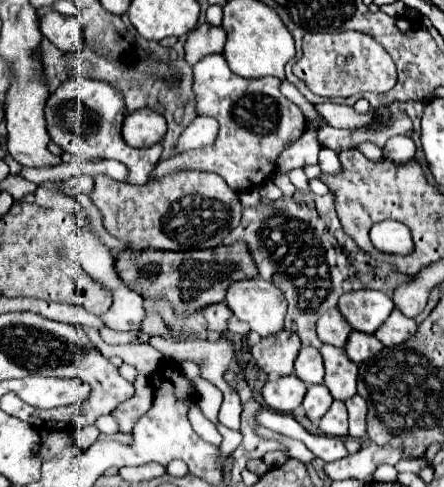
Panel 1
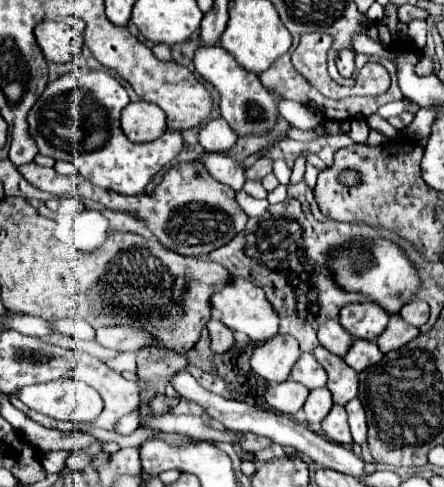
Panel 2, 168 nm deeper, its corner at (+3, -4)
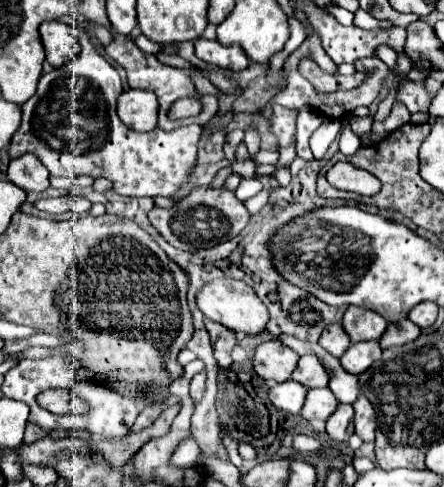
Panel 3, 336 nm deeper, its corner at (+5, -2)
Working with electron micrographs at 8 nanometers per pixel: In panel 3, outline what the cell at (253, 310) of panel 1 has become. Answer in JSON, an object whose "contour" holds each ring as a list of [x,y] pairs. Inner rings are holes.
{"contour":[[[230,277],[212,279],[210,283],[206,283],[196,293],[196,305],[204,313],[204,317],[218,321],[232,331],[242,331],[246,335],[262,333],[268,323],[268,311],[266,311],[264,303],[260,303],[260,299],[254,295],[254,291],[244,281],[236,281]]]}

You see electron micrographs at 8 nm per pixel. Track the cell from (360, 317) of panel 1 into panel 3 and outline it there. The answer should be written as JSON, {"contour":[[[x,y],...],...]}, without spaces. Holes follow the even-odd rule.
{"contour":[[[348,307],[344,313],[342,327],[350,335],[352,343],[358,343],[358,341],[380,339],[388,327],[388,321],[384,321],[374,311],[368,311],[362,307]]]}

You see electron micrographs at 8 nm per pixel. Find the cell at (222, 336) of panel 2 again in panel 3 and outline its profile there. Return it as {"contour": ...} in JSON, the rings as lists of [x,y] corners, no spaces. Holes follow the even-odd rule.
{"contour":[[[206,319],[206,329],[212,337],[212,347],[214,347],[214,359],[218,361],[220,369],[230,369],[232,367],[232,349],[236,345],[236,335],[228,327]]]}

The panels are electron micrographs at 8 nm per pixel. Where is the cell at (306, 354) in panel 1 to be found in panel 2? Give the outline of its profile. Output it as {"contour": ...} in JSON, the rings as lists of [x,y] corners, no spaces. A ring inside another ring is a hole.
{"contour":[[[312,353],[300,355],[296,365],[292,367],[290,377],[308,389],[316,389],[316,387],[326,385],[326,371],[322,369],[322,365],[316,361],[316,357]]]}

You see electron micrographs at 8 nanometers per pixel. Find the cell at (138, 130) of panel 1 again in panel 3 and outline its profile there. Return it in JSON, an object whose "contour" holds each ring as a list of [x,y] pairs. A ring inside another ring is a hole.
{"contour":[[[130,89],[118,97],[118,117],[126,127],[152,131],[158,123],[158,99],[154,93]]]}

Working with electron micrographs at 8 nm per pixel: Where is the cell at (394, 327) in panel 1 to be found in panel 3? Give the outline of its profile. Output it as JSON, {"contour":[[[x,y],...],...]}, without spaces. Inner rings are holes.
{"contour":[[[404,319],[404,323],[392,323],[388,327],[388,331],[380,339],[380,345],[382,345],[382,349],[388,349],[392,345],[406,345],[406,343],[414,341],[420,333],[422,333],[420,327],[416,327],[410,319]]]}

